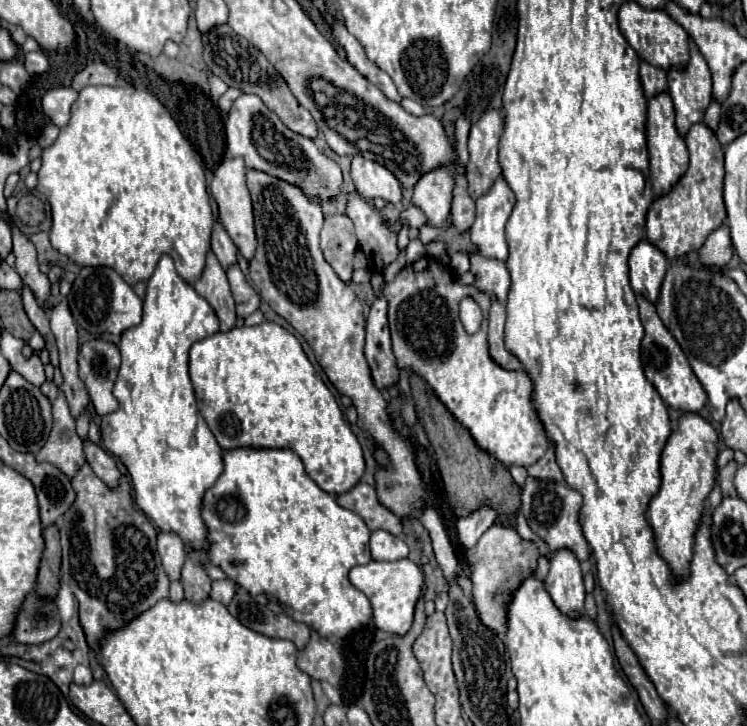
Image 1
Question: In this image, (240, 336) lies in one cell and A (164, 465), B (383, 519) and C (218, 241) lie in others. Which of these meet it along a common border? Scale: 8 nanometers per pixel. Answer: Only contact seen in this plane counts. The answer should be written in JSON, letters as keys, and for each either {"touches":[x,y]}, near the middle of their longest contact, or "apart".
{"A":{"touches":[194,390]},"B":{"touches":[348,490]},"C":"apart"}

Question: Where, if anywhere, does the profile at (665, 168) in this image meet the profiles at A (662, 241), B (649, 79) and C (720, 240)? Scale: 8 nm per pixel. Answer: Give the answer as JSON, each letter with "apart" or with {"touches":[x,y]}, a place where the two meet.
{"A":{"touches":[683,173]},"B":{"touches":[657,92]},"C":"apart"}

